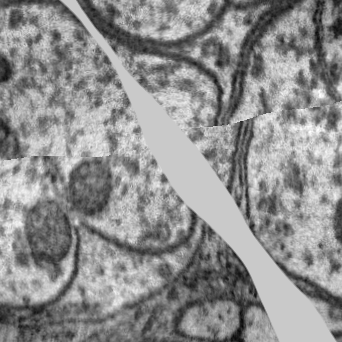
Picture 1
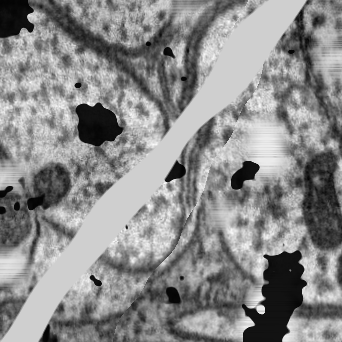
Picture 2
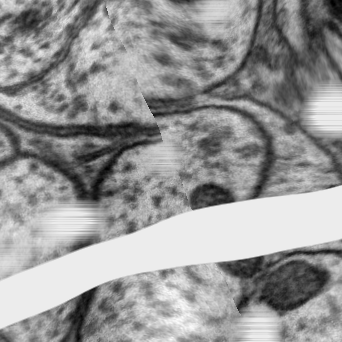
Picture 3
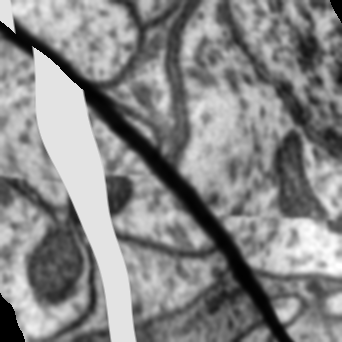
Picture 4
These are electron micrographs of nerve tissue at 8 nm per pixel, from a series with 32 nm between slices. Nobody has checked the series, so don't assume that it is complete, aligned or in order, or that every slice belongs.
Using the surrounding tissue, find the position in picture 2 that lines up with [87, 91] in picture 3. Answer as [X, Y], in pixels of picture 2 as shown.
[266, 92]

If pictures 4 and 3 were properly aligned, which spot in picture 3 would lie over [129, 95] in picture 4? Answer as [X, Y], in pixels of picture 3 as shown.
[87, 165]

